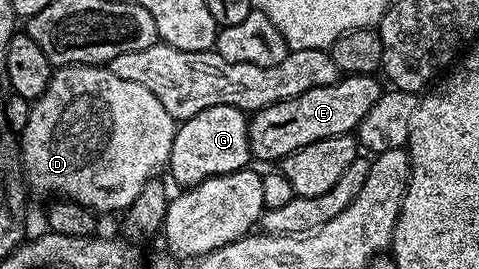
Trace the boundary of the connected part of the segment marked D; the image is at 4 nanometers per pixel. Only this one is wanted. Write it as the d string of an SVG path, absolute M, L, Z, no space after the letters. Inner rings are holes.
M79 63L73 67L57 67L48 87L32 103L26 129L19 132L29 192L63 197L95 213L123 212L155 176L152 174L167 168L177 126L177 120L166 113L162 101L150 89L116 76L107 65Z

